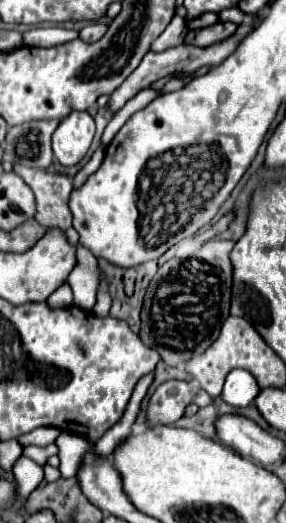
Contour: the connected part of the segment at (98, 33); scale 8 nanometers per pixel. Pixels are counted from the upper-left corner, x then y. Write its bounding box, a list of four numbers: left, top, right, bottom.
[79,22,107,42]

